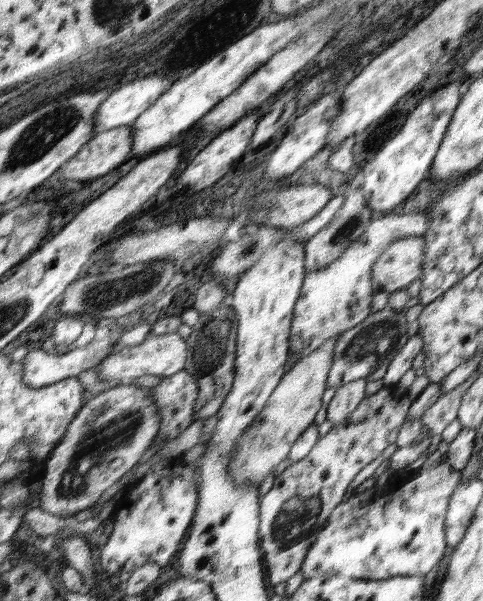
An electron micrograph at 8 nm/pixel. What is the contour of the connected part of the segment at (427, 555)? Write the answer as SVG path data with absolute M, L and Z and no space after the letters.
M436 450L432 455L426 455L419 463L419 470L411 481L405 482L393 493L383 493L383 497L367 503L351 505L351 497L338 503L335 515L331 515L331 523L323 527L323 535L319 535L319 543L315 543L315 551L311 551L311 559L307 559L307 567L301 571L304 579L337 573L351 579L383 581L397 576L424 576L434 569L437 561L445 551L446 522L445 513L450 508L450 499L454 495L455 486L459 481L459 471L450 466L447 453Z

